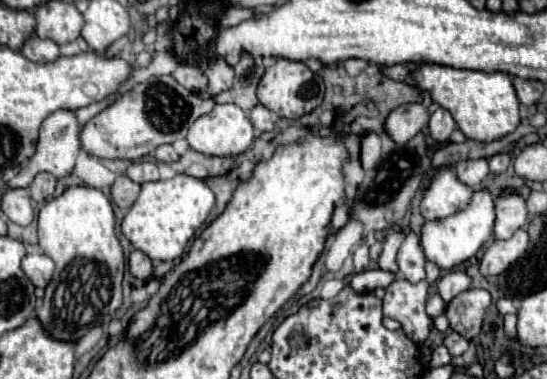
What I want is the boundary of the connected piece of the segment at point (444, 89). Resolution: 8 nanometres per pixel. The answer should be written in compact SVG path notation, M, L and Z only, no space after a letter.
M419 64L411 72L415 88L429 94L435 104L449 110L457 128L473 140L493 142L513 132L519 124L519 100L515 96L513 84L505 72L477 72L477 70L457 70L439 64Z

